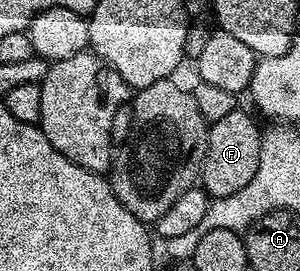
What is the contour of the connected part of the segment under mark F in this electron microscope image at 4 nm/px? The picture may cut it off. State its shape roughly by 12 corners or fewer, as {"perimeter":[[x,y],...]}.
{"perimeter":[[238,106],[209,125],[201,187],[215,200],[252,182],[263,129]]}

